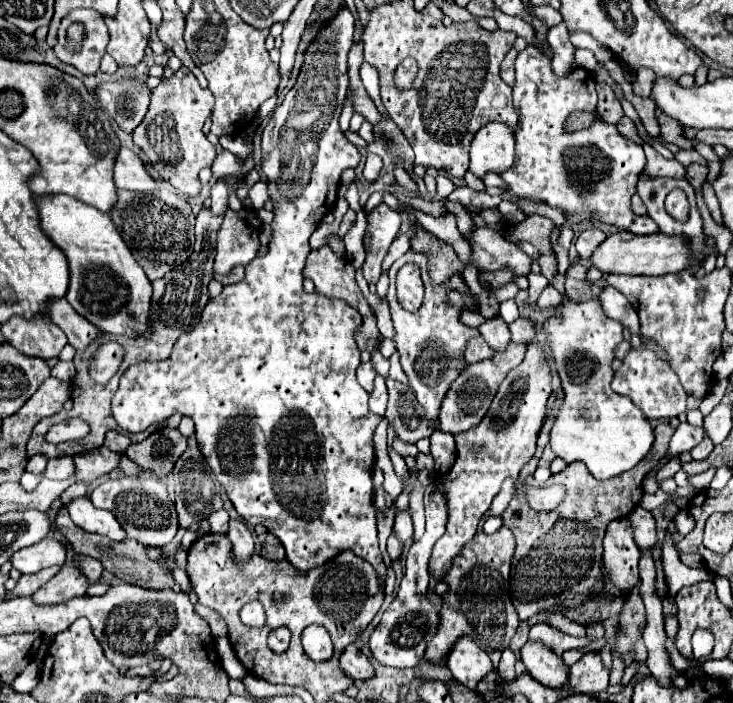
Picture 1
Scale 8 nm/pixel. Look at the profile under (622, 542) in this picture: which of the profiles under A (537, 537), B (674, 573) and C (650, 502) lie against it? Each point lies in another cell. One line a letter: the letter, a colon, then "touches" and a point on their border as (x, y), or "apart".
A: touches (604, 535)
B: apart
C: apart

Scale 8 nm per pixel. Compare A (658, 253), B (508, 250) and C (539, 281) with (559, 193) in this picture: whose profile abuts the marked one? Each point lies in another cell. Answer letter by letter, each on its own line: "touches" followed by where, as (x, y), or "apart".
A: touches (634, 233)
B: apart
C: apart

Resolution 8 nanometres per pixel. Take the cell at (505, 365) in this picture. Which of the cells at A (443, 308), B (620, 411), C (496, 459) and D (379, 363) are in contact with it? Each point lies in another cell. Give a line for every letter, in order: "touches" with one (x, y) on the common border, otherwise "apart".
A: touches (445, 396)
B: apart
C: touches (494, 395)
D: apart

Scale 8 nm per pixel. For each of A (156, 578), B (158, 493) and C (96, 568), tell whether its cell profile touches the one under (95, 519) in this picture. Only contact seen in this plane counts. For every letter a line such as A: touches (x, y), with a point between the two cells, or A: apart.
A: touches (90, 531)
B: touches (110, 511)
C: apart

